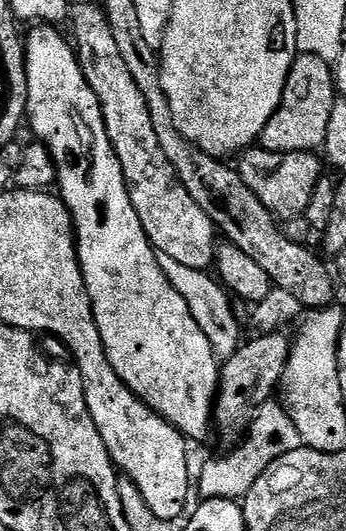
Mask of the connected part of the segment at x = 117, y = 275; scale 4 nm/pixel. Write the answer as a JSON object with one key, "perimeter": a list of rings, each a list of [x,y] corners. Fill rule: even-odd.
{"perimeter":[[[39,25],[36,27],[39,28],[31,36],[28,34],[25,39],[29,81],[27,109],[29,127],[31,125],[31,131],[35,134],[32,136],[38,142],[45,144],[55,162],[57,194],[62,199],[64,205],[67,206],[67,210],[71,212],[71,222],[75,224],[75,238],[79,249],[79,264],[83,270],[83,280],[91,298],[93,317],[97,321],[97,329],[101,333],[101,341],[107,353],[107,360],[113,365],[115,372],[125,381],[130,391],[139,396],[143,402],[149,404],[163,419],[168,419],[177,430],[187,436],[188,440],[195,441],[195,439],[203,439],[207,435],[207,430],[212,430],[213,427],[213,412],[221,374],[220,360],[215,357],[215,350],[209,341],[209,337],[205,337],[205,333],[201,333],[201,325],[197,325],[197,321],[193,317],[193,313],[189,309],[185,297],[181,297],[179,290],[171,284],[169,277],[164,273],[159,252],[151,246],[151,239],[147,236],[147,230],[143,227],[143,218],[137,213],[135,204],[131,202],[131,190],[127,187],[127,177],[121,169],[121,161],[117,157],[115,148],[111,146],[111,138],[107,132],[107,122],[103,120],[103,105],[99,101],[99,94],[95,92],[95,88],[88,82],[87,74],[83,71],[82,64],[79,63],[79,56],[76,48],[73,46],[72,40],[68,36],[66,39],[59,32],[60,28],[58,26]]]}

